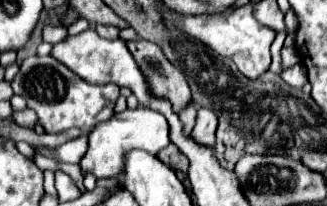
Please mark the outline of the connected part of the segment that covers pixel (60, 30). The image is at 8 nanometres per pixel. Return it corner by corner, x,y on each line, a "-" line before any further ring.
48,25
48,27
44,27
44,33
42,33
44,41
48,41
48,43
52,43
52,45
58,43
58,41
62,41
66,35
68,35
68,31
66,31
62,25
58,25
58,27

